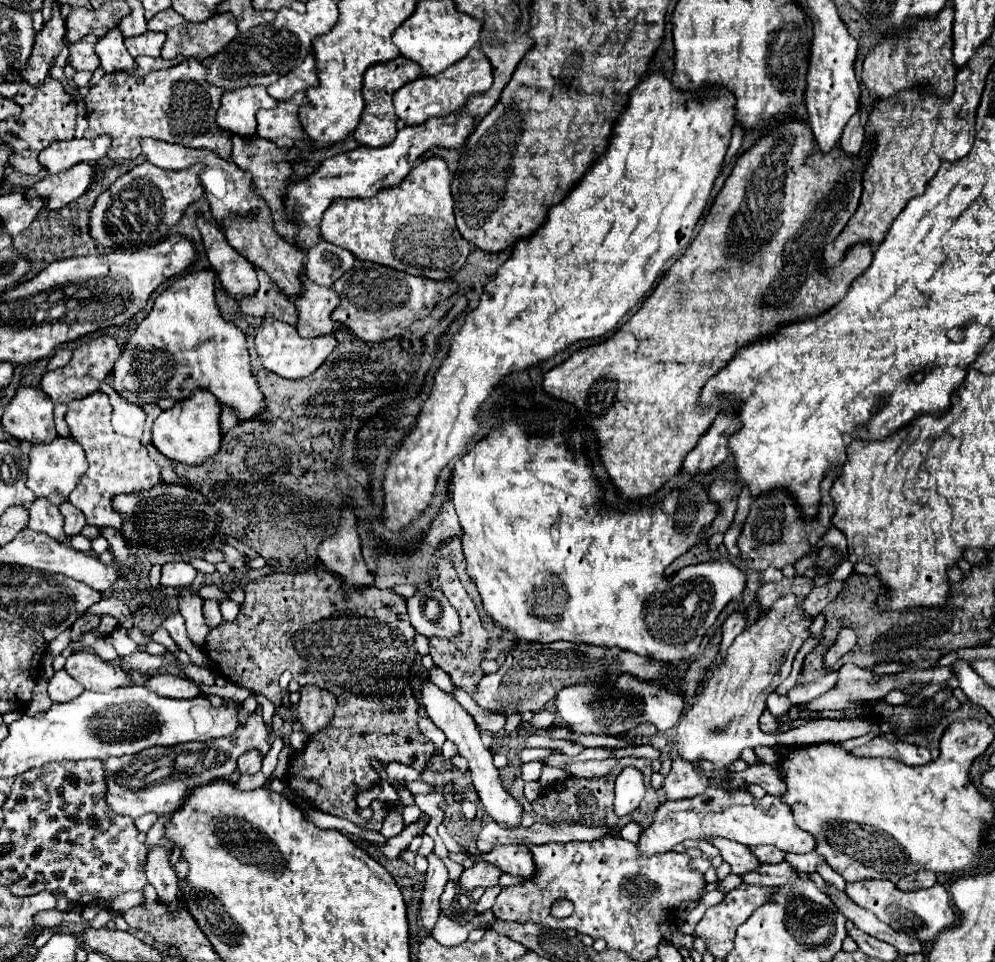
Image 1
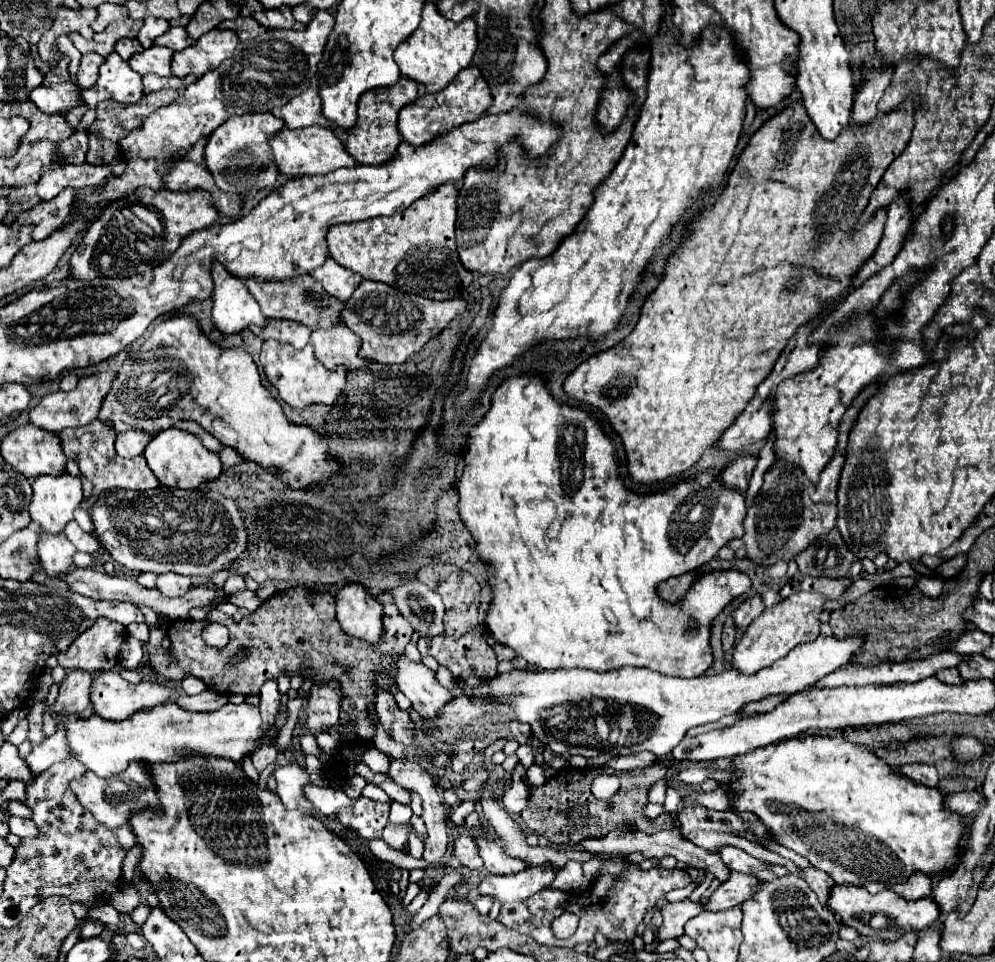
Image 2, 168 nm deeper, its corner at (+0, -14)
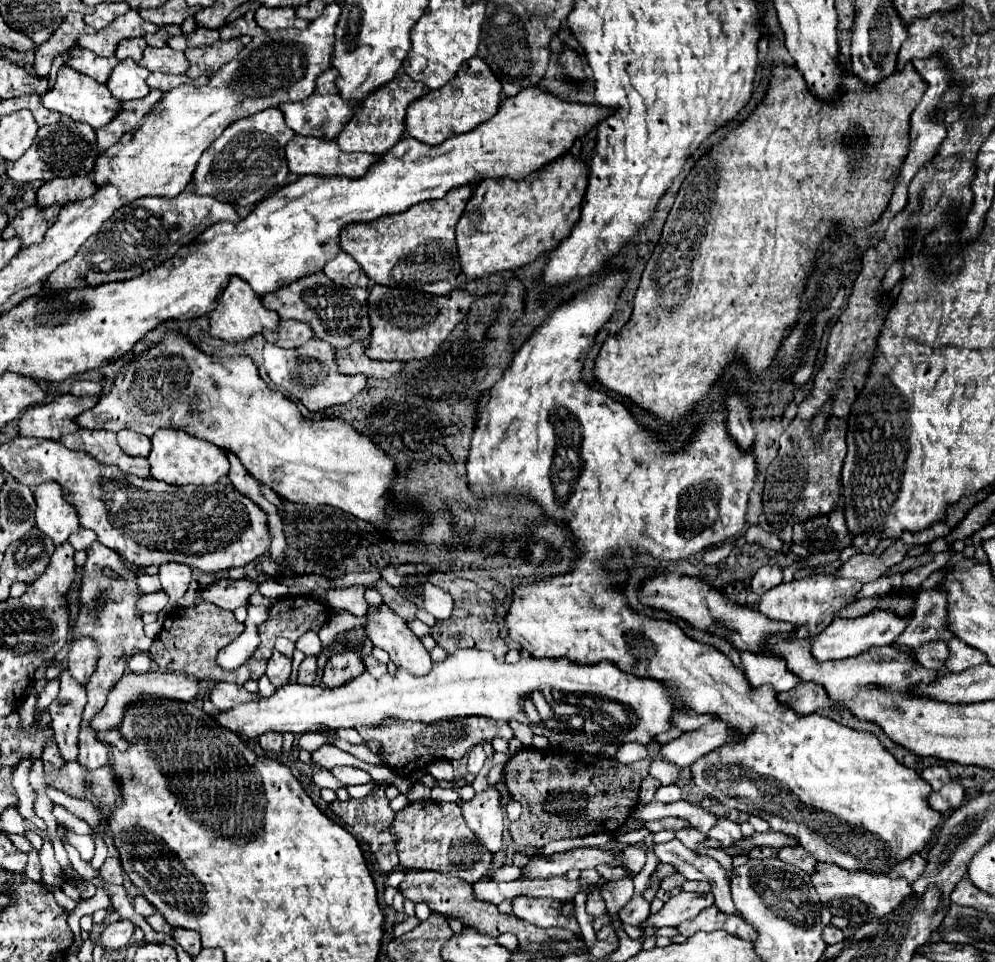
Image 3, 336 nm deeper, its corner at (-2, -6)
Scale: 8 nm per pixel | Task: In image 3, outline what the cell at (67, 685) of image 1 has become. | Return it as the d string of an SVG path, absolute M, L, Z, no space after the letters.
M79 638L69 652L67 670L81 686L85 686L89 682L89 676L95 672L97 658L99 650L95 650L95 642L91 642L91 638Z

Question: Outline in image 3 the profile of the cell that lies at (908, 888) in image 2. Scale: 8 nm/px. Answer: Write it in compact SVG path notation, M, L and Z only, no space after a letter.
M915 854L915 856L911 856L907 862L901 862L899 866L895 866L893 874L895 874L895 876L903 876L903 878L907 878L909 884L913 884L913 882L923 874L925 866L927 866L925 858L919 856L919 854Z

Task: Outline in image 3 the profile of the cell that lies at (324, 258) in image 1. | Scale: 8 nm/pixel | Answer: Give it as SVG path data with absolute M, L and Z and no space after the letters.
M339 252L333 260L329 260L325 266L323 266L323 272L337 284L341 286L347 286L347 288L355 288L355 286L361 286L361 288L367 288L369 286L369 278L367 274L361 270L361 266L345 252Z

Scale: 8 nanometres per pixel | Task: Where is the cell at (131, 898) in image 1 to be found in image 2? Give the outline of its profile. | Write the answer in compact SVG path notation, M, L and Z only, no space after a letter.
M103 904L103 906L93 906L87 914L87 920L91 922L101 922L105 926L115 926L119 922L119 912L111 906L111 904Z

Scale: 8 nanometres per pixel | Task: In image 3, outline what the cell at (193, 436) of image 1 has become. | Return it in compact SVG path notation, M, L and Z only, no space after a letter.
M159 430L153 434L151 442L153 448L147 458L151 464L151 476L155 480L163 480L167 484L177 484L177 486L187 486L187 484L201 486L201 484L215 484L221 476L229 472L227 456L219 446L195 438L185 430Z

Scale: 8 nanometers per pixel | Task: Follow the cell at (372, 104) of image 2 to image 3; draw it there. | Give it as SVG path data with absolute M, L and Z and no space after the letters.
M405 72L397 74L389 84L377 88L367 98L361 100L361 106L357 106L355 116L347 122L347 126L337 136L339 148L343 152L367 152L381 156L387 150L391 150L399 138L405 132L405 110L407 106L425 94L425 86L421 82L415 82Z

